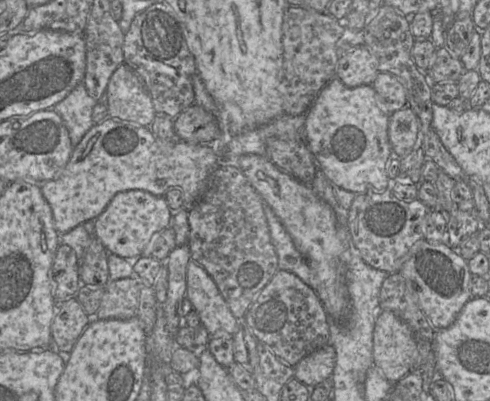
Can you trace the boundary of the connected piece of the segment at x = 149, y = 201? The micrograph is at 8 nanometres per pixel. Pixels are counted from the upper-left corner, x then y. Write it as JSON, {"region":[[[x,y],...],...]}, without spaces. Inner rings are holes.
{"region":[[[128,190],[117,193],[105,210],[95,219],[94,237],[106,248],[126,260],[134,261],[142,252],[151,237],[170,227],[173,211],[163,196],[154,196],[143,190]]]}

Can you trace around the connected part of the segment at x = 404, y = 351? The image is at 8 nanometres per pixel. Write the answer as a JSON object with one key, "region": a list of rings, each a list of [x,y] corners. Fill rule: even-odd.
{"region":[[[378,310],[372,335],[373,365],[392,384],[411,370],[417,345],[410,326],[389,310]]]}

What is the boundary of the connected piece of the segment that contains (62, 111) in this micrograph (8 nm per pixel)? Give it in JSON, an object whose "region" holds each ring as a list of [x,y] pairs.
{"region":[[[81,82],[53,107],[65,124],[73,147],[94,125],[92,111],[96,103],[88,94],[84,82]]]}

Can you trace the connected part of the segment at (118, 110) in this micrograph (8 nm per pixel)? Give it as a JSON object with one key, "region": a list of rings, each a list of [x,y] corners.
{"region":[[[125,63],[112,74],[105,93],[109,117],[150,126],[156,116],[152,98],[140,77]]]}

